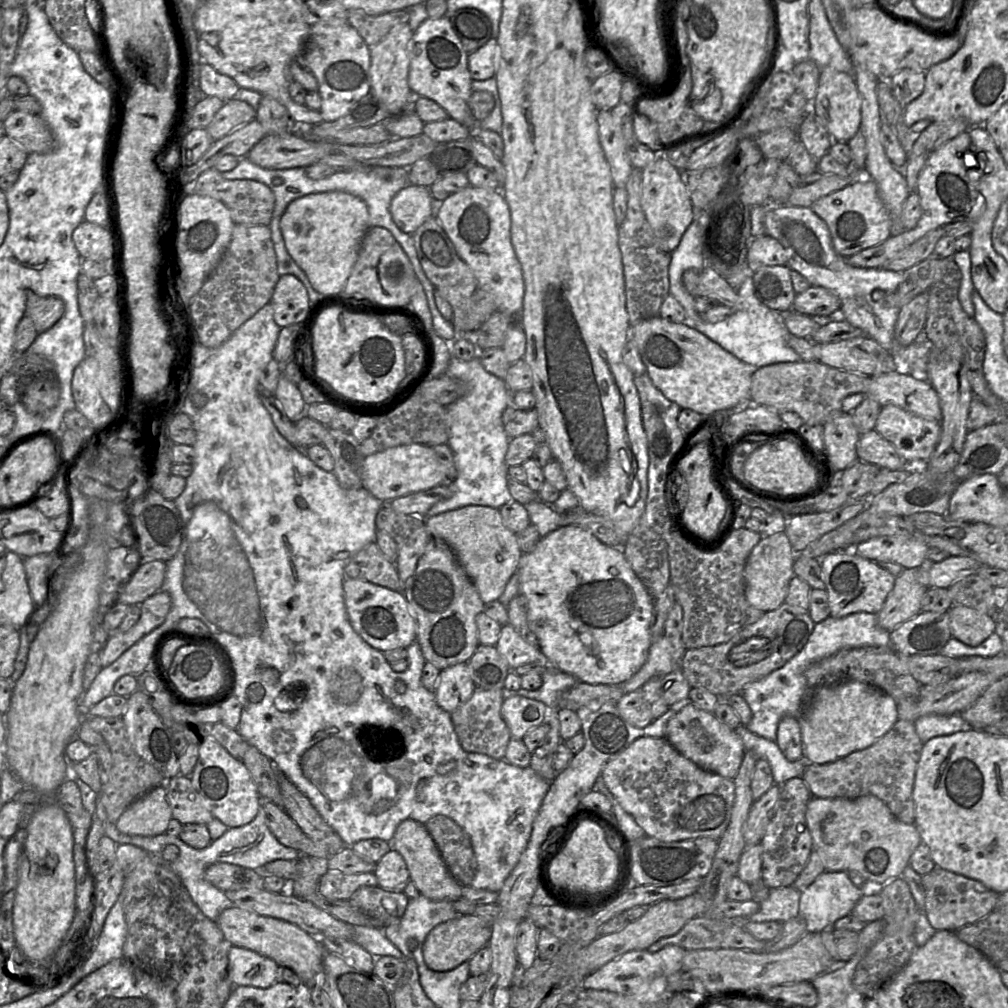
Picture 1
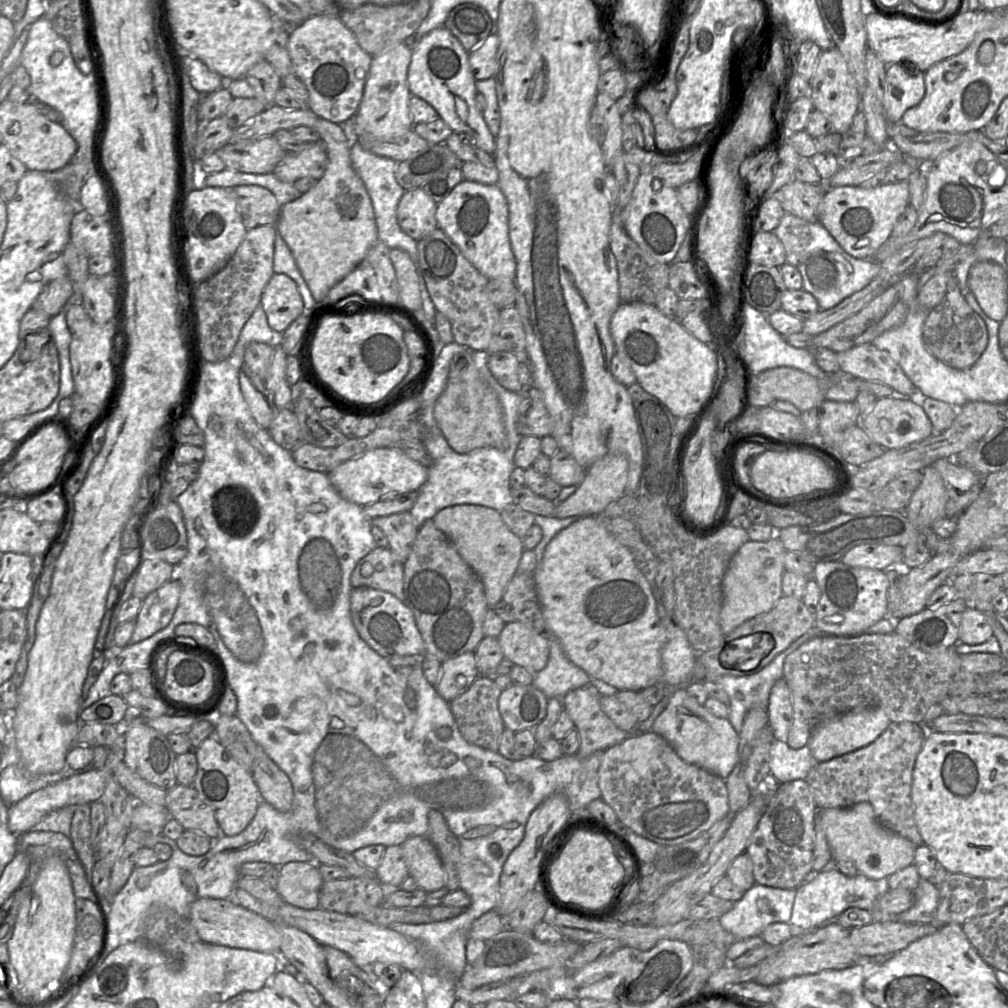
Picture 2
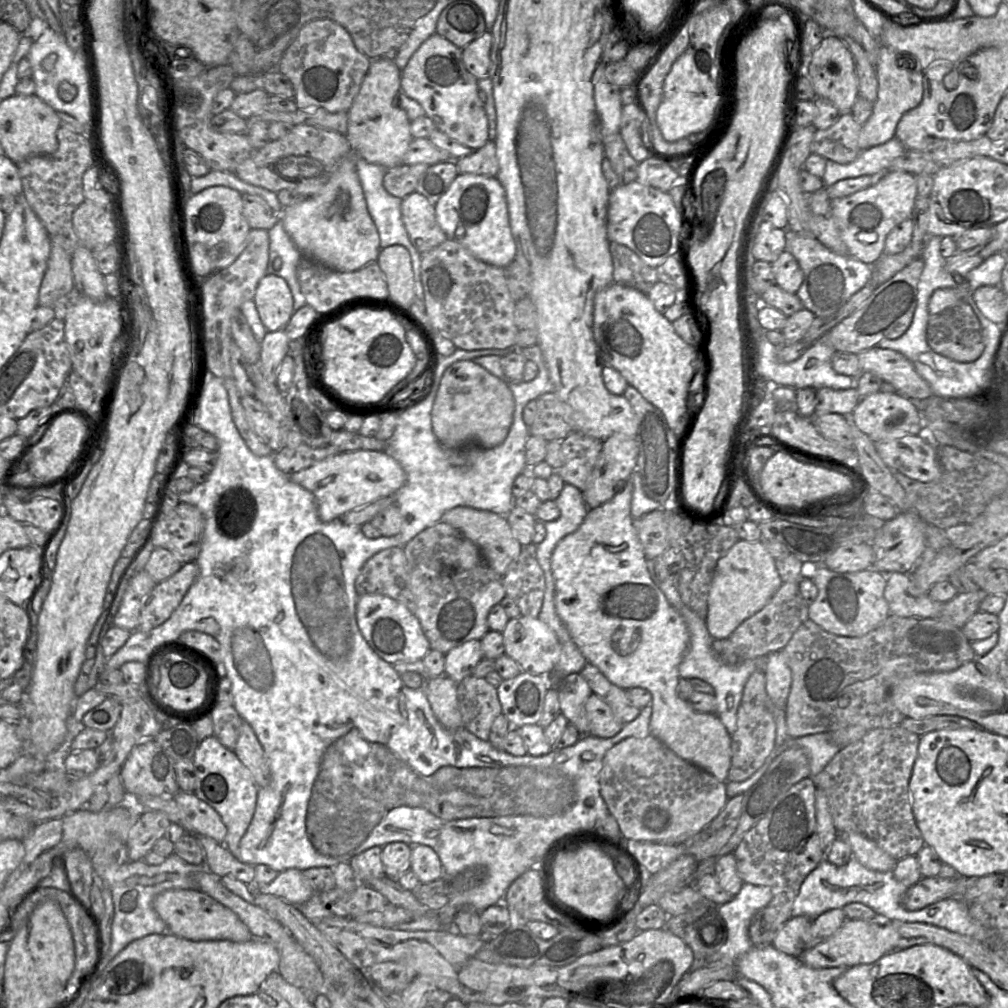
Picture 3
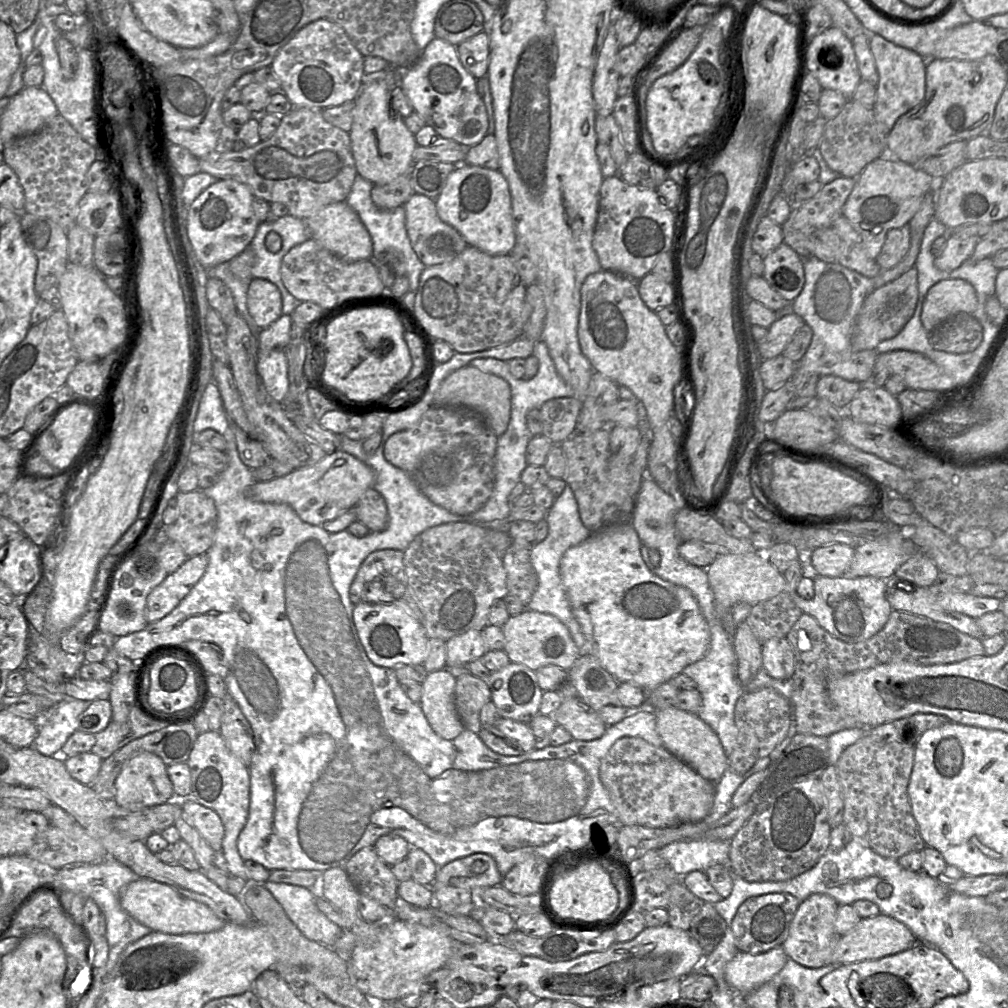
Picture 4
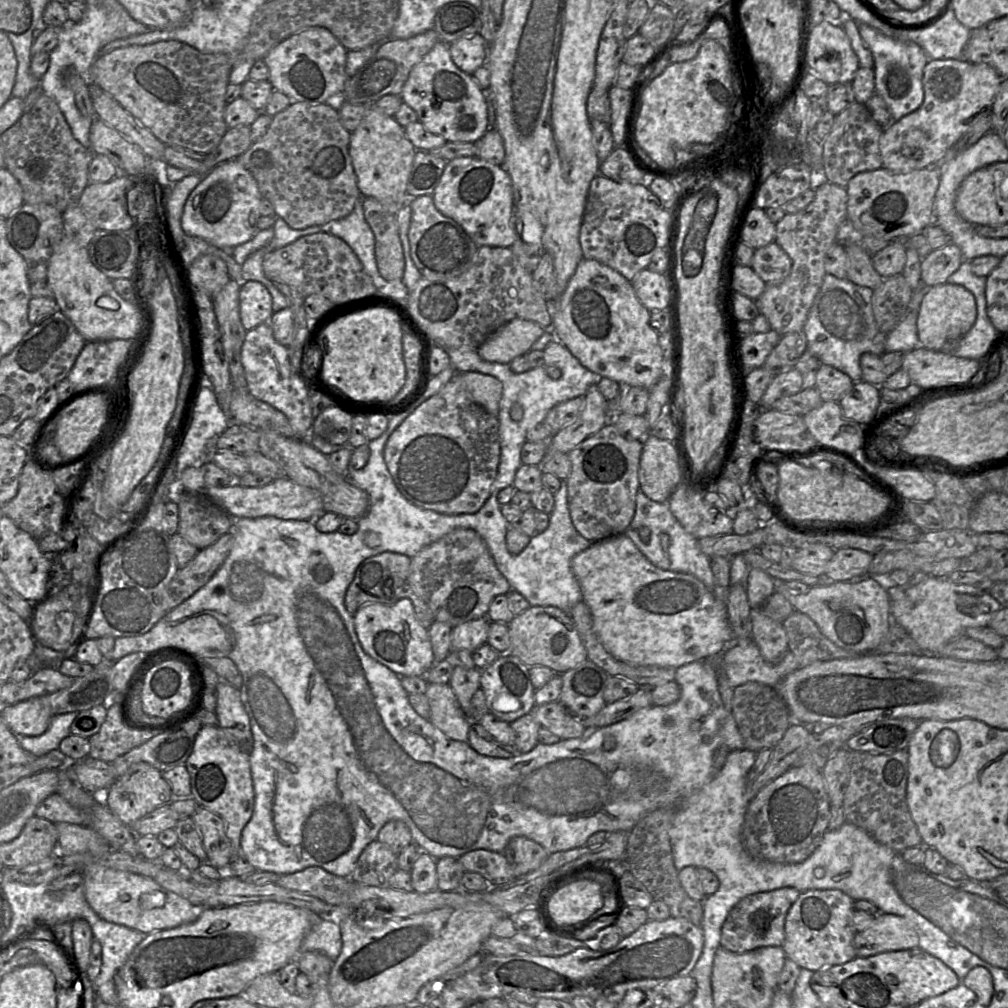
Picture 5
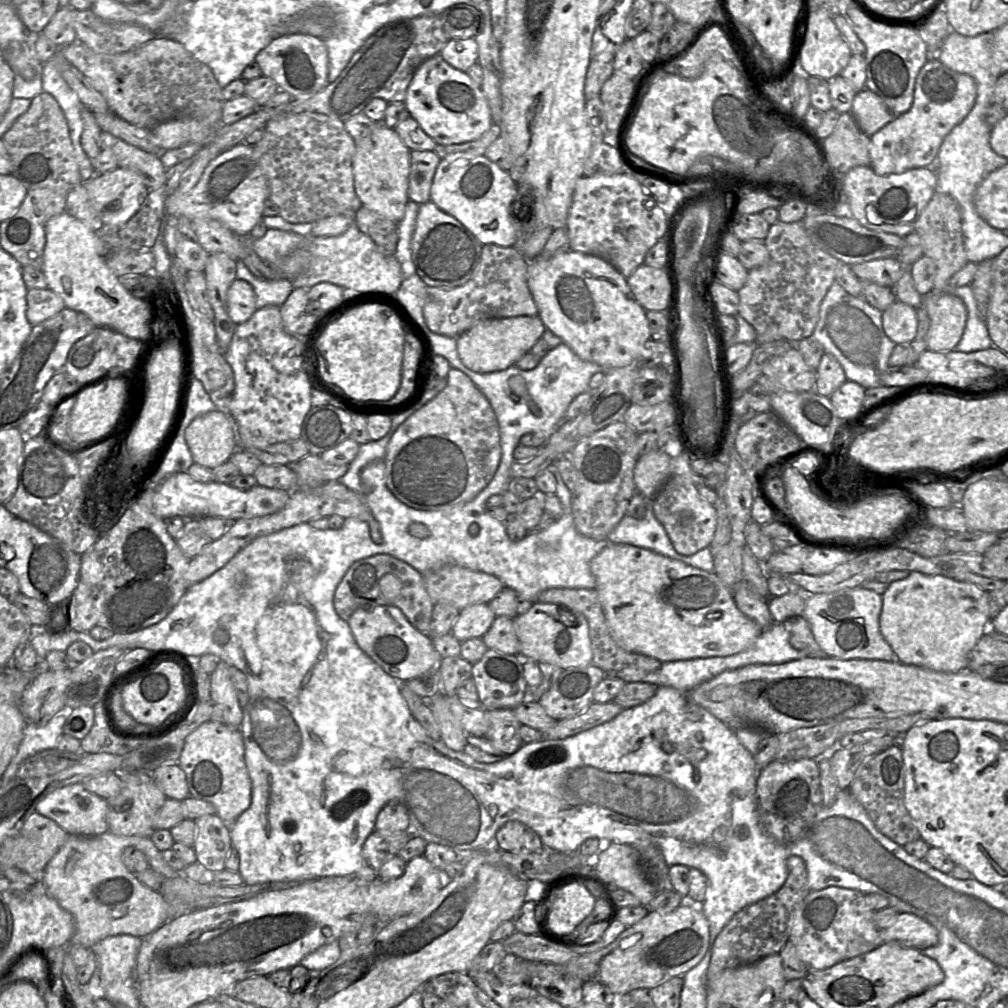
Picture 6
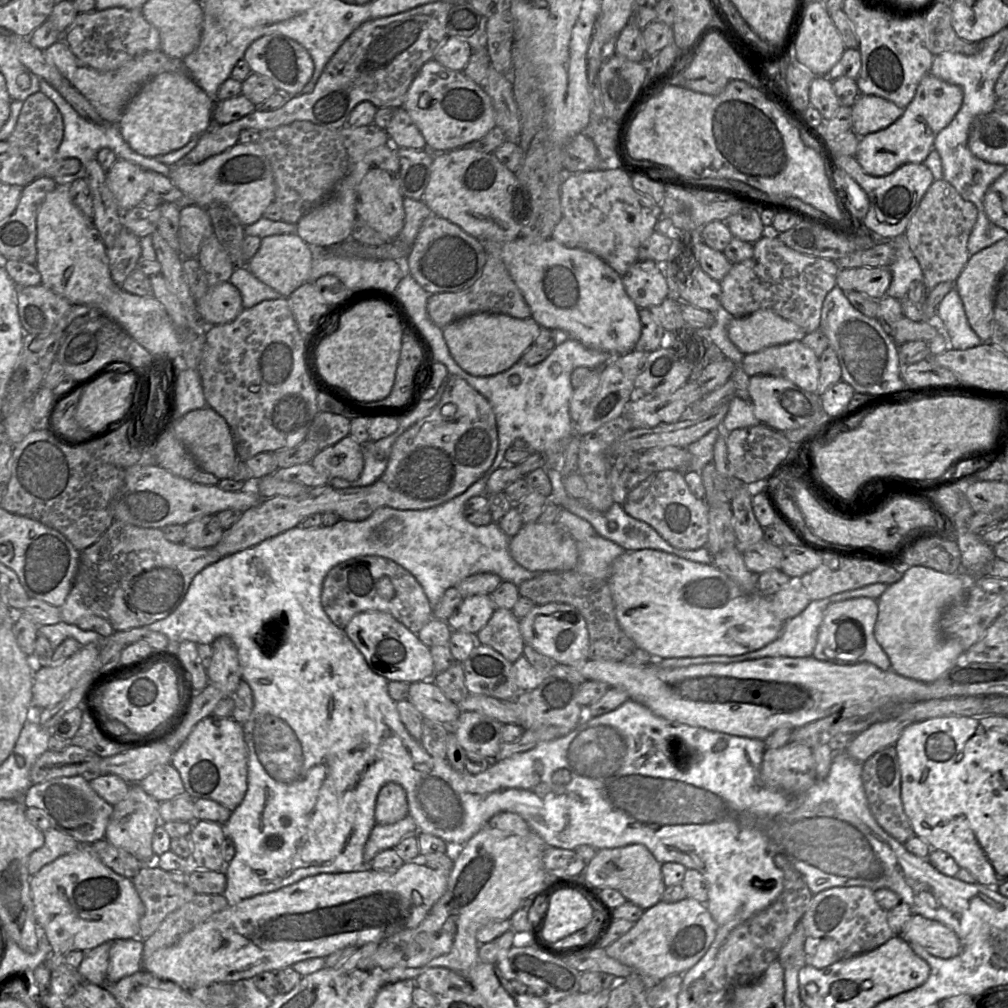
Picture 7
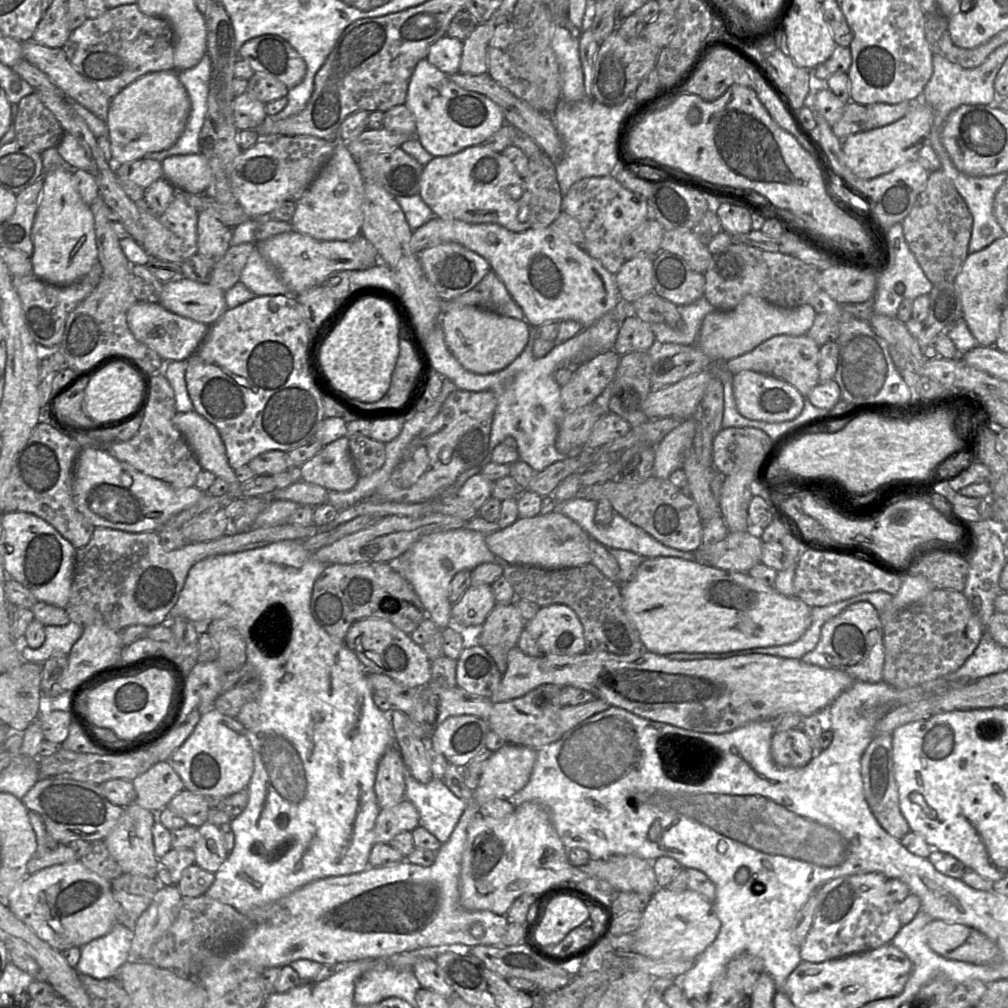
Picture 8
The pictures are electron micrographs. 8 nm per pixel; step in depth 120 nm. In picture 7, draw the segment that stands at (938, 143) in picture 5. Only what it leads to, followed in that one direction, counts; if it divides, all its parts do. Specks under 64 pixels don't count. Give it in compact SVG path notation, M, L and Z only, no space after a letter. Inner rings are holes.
M928 73L898 120L883 130L860 137L856 160L867 174L874 177L889 175L907 163L924 163L934 149L937 135L950 124L962 103L963 91L959 86Z

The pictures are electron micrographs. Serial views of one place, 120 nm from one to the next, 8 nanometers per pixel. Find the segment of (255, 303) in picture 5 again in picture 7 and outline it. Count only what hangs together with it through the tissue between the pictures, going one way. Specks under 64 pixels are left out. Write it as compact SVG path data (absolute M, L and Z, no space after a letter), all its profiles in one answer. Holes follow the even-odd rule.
M229 281L208 287L207 292L201 298L196 299L196 308L206 326L231 322L244 310L240 291Z

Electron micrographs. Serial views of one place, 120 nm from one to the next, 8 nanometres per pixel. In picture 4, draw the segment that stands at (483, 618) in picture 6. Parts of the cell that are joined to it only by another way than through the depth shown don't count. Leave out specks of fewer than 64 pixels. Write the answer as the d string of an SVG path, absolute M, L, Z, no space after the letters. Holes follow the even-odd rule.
M472 629L446 641L447 666L467 665L486 652L483 631Z

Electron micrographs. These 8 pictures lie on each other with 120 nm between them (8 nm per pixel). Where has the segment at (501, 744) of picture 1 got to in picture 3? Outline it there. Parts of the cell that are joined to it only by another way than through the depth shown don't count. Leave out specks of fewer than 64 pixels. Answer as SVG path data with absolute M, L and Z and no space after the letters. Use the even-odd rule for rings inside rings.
M467 676L458 684L457 700L463 727L478 738L489 741L491 726L502 713L497 688L485 678Z

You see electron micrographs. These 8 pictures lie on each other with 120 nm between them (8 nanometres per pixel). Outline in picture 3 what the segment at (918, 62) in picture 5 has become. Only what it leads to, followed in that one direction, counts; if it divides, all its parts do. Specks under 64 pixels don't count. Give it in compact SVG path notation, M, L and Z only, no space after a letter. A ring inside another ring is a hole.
M880 44L875 65L878 79L878 95L874 102L873 112L862 126L859 135L859 146L862 150L884 144L895 137L897 124L902 116L917 107L923 99L923 72L911 70L910 62L913 62L906 56L886 45Z

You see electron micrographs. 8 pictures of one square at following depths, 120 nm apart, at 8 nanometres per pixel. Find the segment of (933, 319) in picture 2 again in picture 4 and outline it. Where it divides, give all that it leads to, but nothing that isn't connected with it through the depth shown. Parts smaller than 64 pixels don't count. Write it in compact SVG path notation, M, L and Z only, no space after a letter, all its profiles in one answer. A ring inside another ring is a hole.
M965 312L948 318L928 333L930 344L935 350L953 354L974 351L983 338L978 320Z

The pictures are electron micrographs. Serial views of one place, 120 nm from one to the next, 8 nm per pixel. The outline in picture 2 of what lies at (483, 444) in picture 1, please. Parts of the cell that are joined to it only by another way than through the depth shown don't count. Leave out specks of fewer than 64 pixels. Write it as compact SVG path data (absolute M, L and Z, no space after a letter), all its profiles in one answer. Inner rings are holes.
M487 350L472 352L472 357L477 369L496 392L504 408L505 429L509 446L506 450L483 447L467 454L456 453L447 443L434 419L434 404L431 404L429 401L430 394L433 394L433 390L423 390L420 396L420 421L426 428L423 445L432 459L432 464L427 468L427 480L418 490L417 500L409 512L419 526L431 521L439 511L454 505L476 504L502 512L505 508L514 503L511 493L510 476L516 467L514 456L519 442L523 437L517 431L516 425L518 417L520 416L519 405L523 397L528 395L528 389L523 389L522 393L515 393L504 388L496 380L488 367L490 355Z

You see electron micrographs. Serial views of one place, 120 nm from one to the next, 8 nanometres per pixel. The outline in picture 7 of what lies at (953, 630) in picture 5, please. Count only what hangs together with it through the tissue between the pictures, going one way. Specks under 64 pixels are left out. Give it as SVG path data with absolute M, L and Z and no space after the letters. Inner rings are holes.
M924 566L910 567L902 578L891 585L877 600L878 617L874 627L875 639L889 658L891 670L916 681L929 683L941 677L952 668L965 652L958 639L946 638L941 630L941 617L944 610L967 593L966 576L945 574Z

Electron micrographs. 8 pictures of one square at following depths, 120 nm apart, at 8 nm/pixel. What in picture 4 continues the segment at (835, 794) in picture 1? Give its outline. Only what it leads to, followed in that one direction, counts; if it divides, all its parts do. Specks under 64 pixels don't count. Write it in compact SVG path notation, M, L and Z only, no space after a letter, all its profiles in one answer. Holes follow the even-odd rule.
M866 733L848 746L835 764L842 787L843 824L852 837L885 858L898 860L926 846L908 797L914 754L915 746L877 742Z

